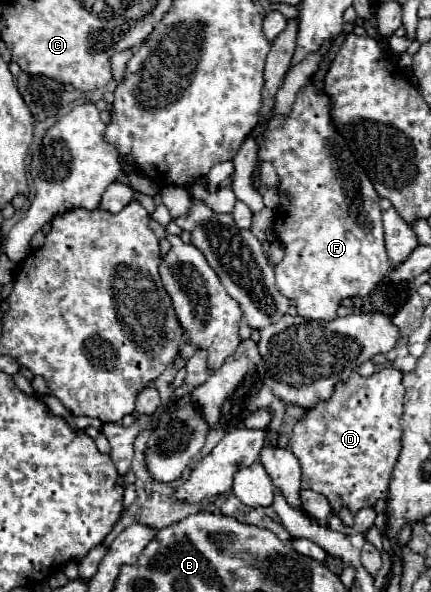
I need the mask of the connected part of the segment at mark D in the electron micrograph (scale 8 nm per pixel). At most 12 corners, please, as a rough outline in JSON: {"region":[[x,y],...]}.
{"region":[[403,373],[335,383],[295,423],[301,487],[333,515],[387,499]]}

